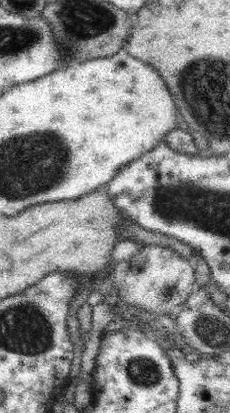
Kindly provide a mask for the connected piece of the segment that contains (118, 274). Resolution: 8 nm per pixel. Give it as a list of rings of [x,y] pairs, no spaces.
[[[142,246],[132,259],[114,263],[109,280],[118,290],[118,296],[130,306],[146,310],[150,315],[172,316],[184,305],[196,286],[195,266],[167,246]]]

